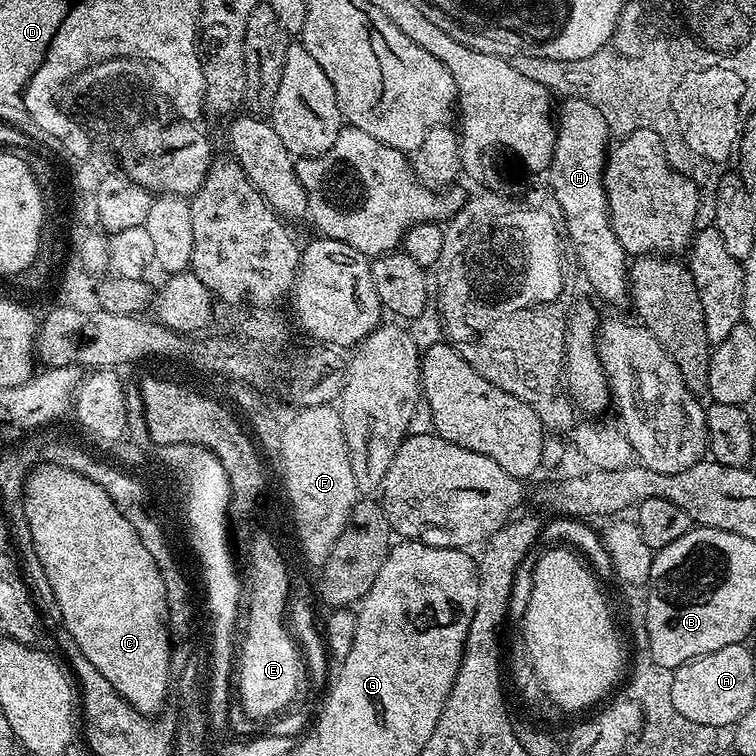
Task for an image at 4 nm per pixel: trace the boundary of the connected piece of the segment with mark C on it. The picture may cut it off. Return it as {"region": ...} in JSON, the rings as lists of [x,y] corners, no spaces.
{"region":[[[41,463],[33,467],[24,482],[24,517],[34,542],[34,550],[42,562],[44,577],[58,598],[63,626],[74,638],[78,650],[90,658],[94,670],[114,686],[126,702],[145,714],[153,714],[168,696],[168,675],[174,658],[162,647],[162,634],[168,629],[170,599],[164,590],[166,581],[155,565],[134,526],[124,517],[110,494],[90,477],[60,466]]]}

